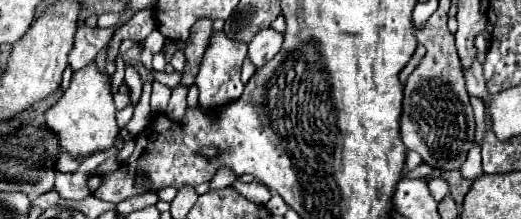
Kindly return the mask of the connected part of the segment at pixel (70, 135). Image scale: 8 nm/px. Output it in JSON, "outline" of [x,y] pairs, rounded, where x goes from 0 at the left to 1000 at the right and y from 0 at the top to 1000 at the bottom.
{"outline":[[[182,292],[171,311],[155,311],[140,338],[132,411],[117,438],[117,457],[90,502],[90,575],[109,621],[117,685],[125,685],[144,731],[163,731],[186,694],[202,694],[217,676],[221,630],[228,612],[228,575],[221,548],[221,484],[213,438],[213,365],[186,320]]]}

